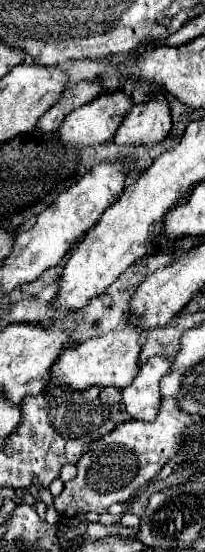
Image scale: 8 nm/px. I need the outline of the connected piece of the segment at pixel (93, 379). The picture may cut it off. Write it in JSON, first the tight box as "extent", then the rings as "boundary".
{"extent":[50,326,142,392],"boundary":[[[122,326],[114,332],[108,332],[100,338],[92,338],[88,342],[78,344],[76,348],[66,348],[56,358],[50,370],[50,386],[64,388],[72,392],[82,392],[90,386],[128,386],[138,374],[138,354],[140,354],[142,332],[132,326]]]}

